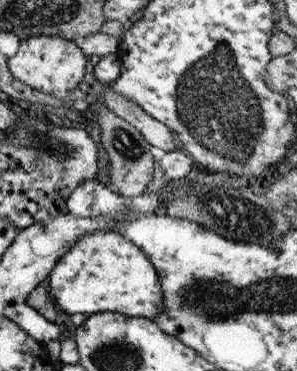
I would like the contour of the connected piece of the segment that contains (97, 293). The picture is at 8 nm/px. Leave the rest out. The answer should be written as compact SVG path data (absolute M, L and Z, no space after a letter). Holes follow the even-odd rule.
M115 230L90 232L82 236L53 267L48 276L54 304L72 314L121 313L156 320L166 310L160 278L149 257L129 239ZM85 262L85 276L83 276Z

